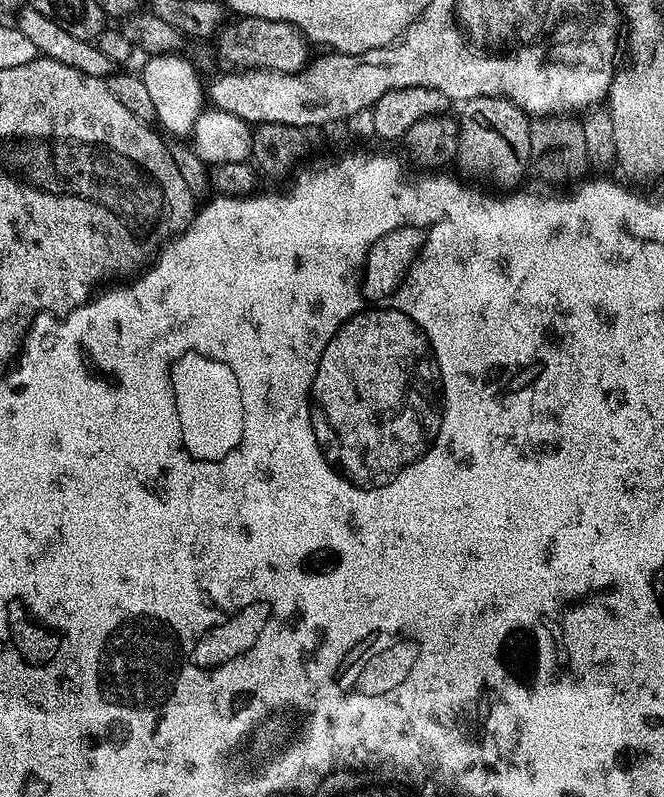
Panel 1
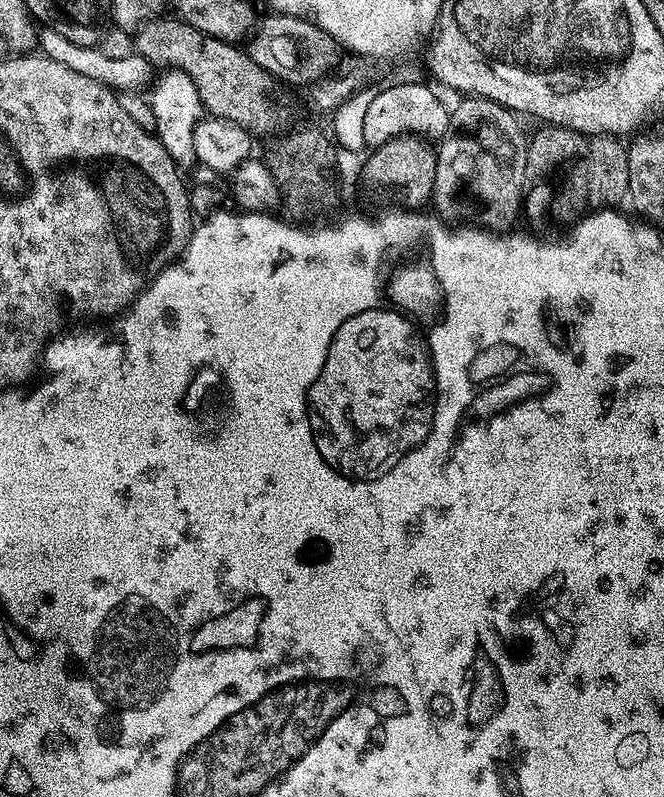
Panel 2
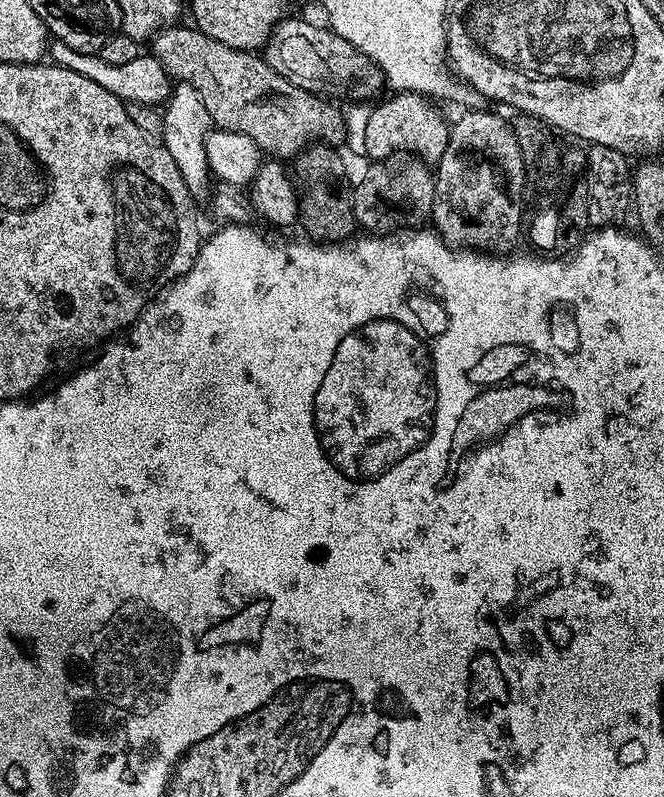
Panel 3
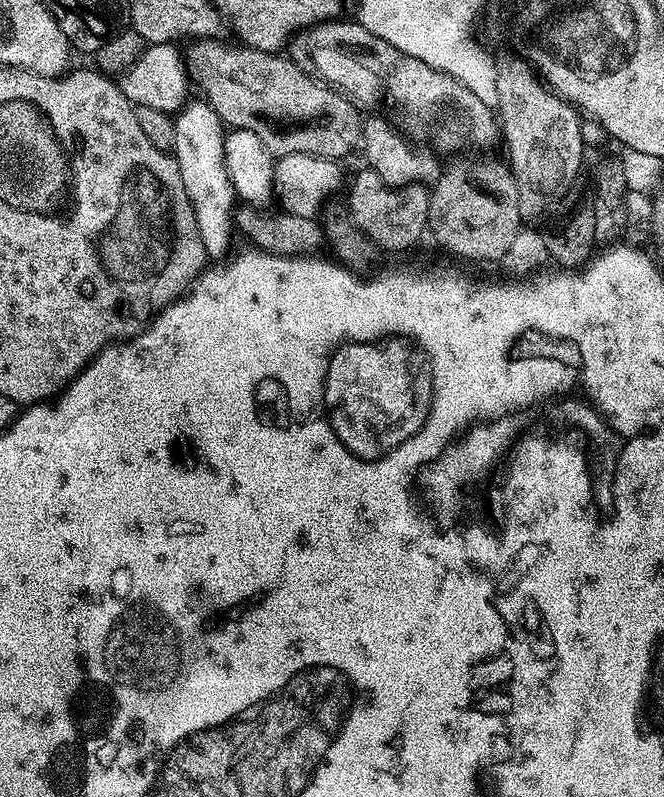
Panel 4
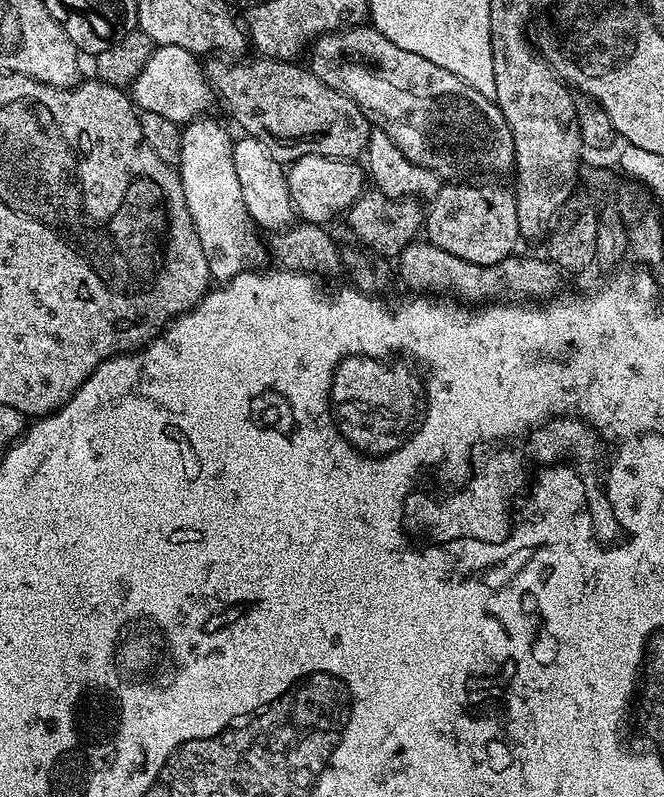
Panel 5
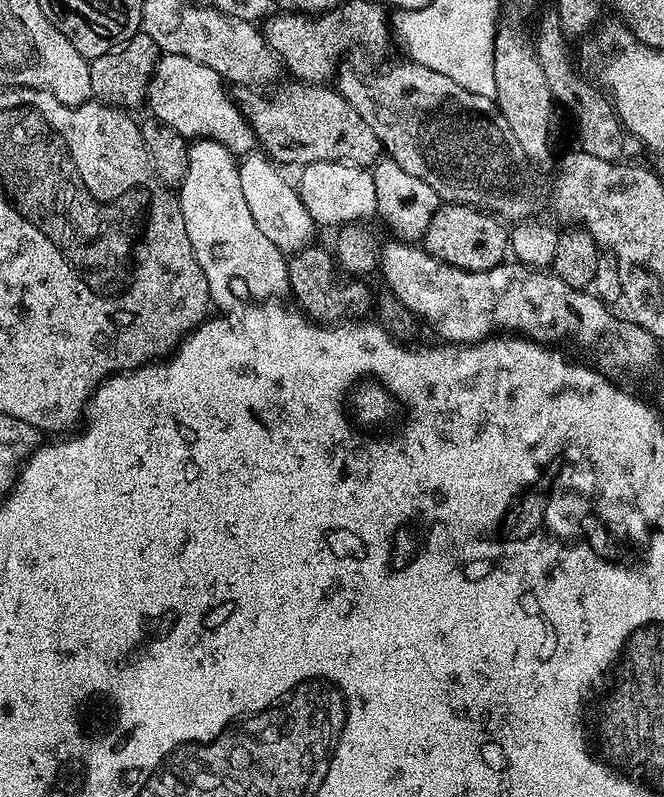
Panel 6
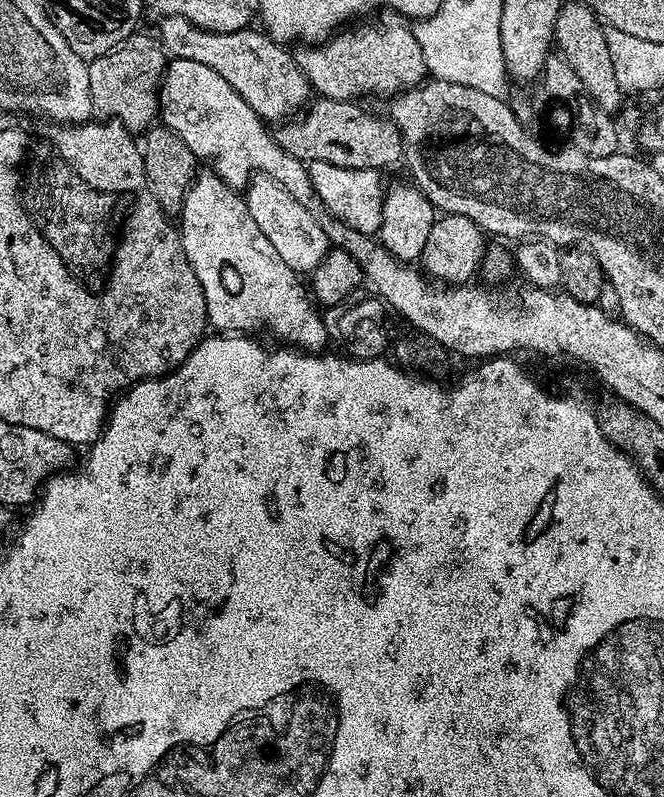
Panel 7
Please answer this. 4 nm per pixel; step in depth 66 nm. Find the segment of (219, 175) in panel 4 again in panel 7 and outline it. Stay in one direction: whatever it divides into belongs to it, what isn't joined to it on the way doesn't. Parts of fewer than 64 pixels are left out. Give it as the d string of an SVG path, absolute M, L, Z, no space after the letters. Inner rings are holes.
M200 174L193 180L184 196L184 207L178 213L180 241L194 274L198 274L202 294L206 294L209 325L224 334L256 334L259 328L268 327L285 345L295 346L309 354L323 353L330 342L324 338L326 326L323 325L321 313L305 281L303 284L298 273L286 266L285 260L278 255L278 250L274 250L270 238L266 238L262 230L258 230L258 222L250 218L247 199L240 204L244 198L219 176Z

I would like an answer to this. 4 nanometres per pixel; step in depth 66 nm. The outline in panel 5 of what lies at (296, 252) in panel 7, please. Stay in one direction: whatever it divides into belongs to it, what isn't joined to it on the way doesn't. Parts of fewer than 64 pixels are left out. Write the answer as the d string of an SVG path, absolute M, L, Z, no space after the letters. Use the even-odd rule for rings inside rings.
M241 135L232 145L234 174L238 174L238 186L242 186L242 202L248 211L248 219L265 233L281 232L294 224L294 209L288 193L285 165L270 158L266 147L254 137Z

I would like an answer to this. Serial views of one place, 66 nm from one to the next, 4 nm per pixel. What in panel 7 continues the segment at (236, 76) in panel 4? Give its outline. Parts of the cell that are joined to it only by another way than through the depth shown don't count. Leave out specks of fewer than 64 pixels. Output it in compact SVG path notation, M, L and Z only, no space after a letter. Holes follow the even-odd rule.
M320 98L317 101L309 105L309 108L300 116L303 116L302 118L291 119L283 123L279 131L275 131L277 142L288 153L294 154L295 157L305 162L326 161L331 165L345 166L347 169L385 170L384 168L403 159L403 140L396 124L393 124L391 120L370 114L352 100Z

